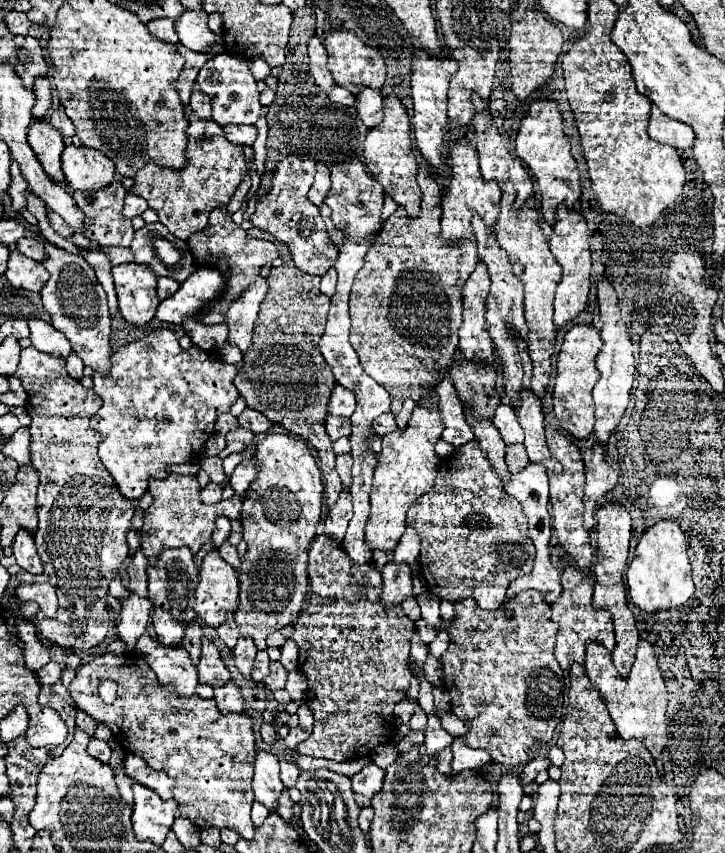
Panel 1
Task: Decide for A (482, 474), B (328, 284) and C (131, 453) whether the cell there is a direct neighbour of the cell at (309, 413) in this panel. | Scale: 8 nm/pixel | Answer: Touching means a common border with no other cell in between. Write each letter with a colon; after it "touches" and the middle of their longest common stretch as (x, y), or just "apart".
A: apart
B: touches (320, 289)
C: touches (235, 385)

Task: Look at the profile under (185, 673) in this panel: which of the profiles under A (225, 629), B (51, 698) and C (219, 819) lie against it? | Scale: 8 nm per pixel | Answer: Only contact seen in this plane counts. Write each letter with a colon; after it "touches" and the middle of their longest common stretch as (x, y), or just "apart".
A: apart
B: apart
C: touches (157, 677)

